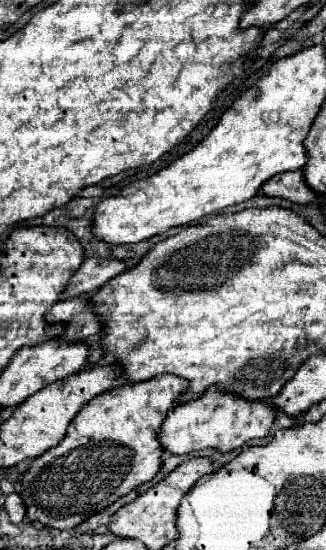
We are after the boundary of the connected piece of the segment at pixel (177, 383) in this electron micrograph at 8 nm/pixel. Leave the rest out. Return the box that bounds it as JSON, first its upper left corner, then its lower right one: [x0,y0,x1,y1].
[20,375,188,529]

